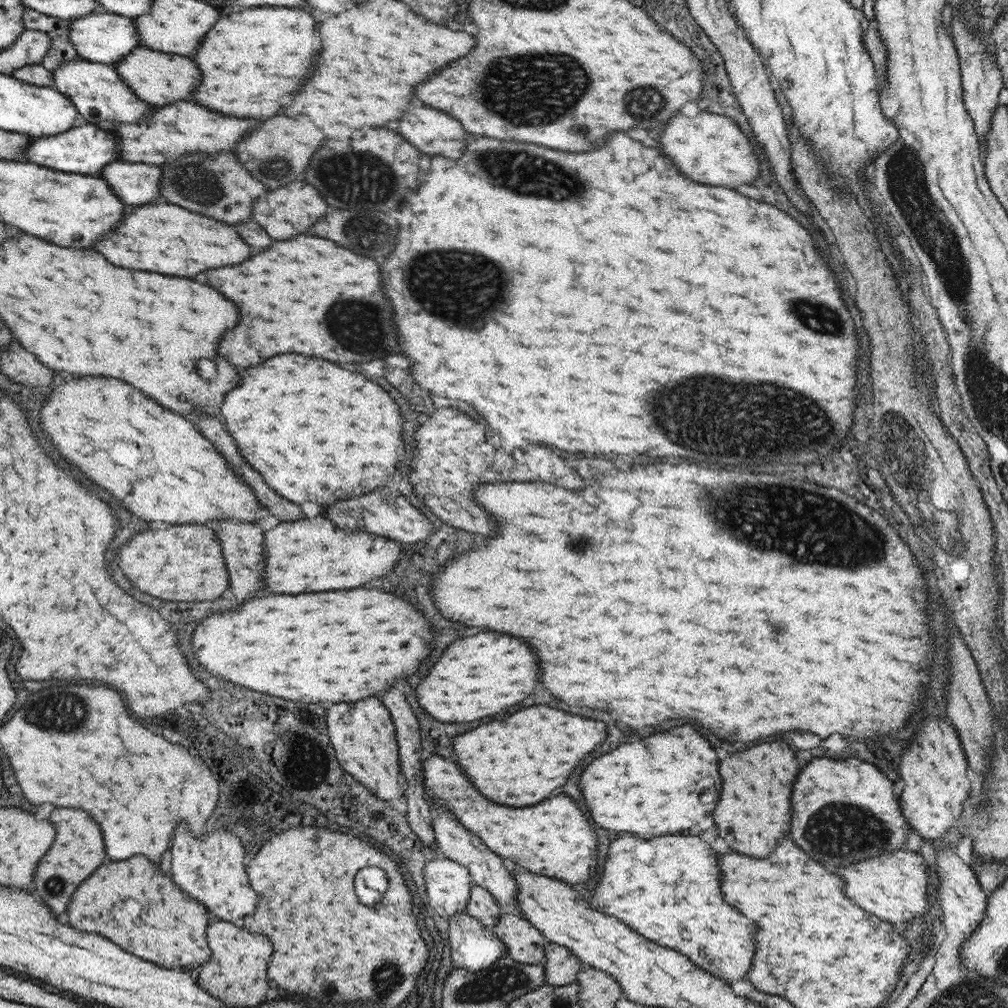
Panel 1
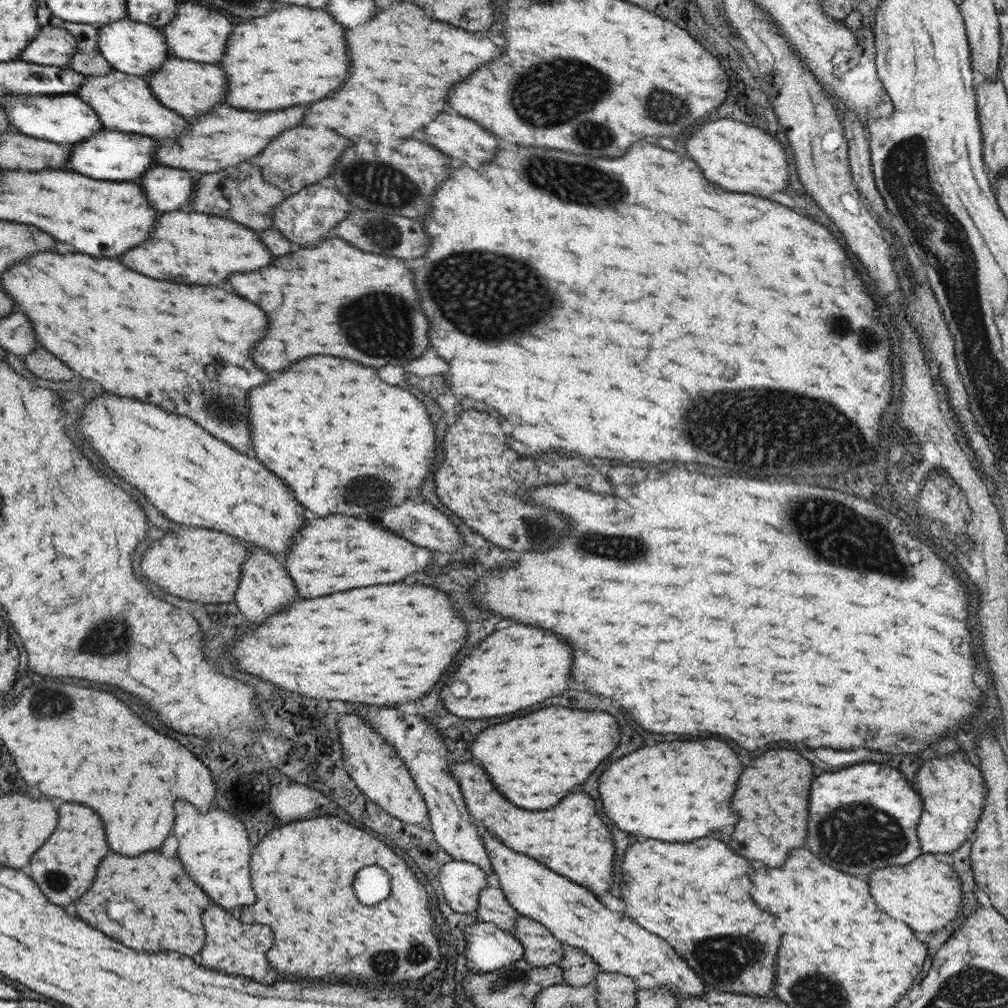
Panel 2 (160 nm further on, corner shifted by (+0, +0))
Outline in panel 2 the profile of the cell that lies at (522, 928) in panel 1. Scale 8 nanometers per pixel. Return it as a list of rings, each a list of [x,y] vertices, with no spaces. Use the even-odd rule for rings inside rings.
[[[519,916],[512,934],[524,947],[523,960],[537,967],[558,965],[564,958],[564,945],[537,920]]]

